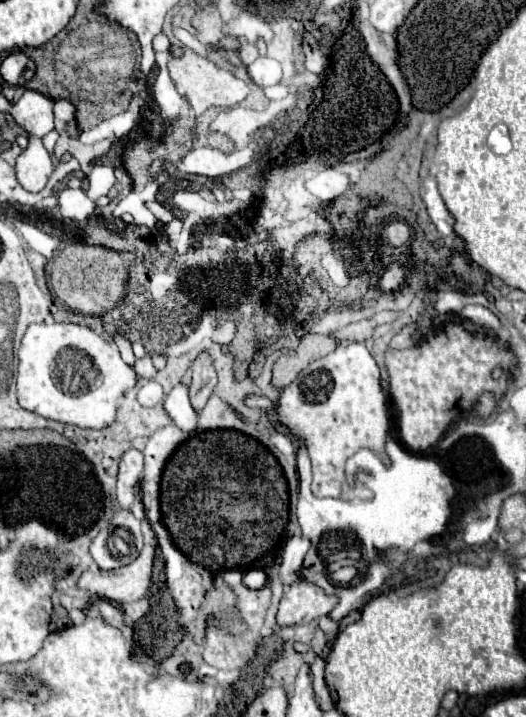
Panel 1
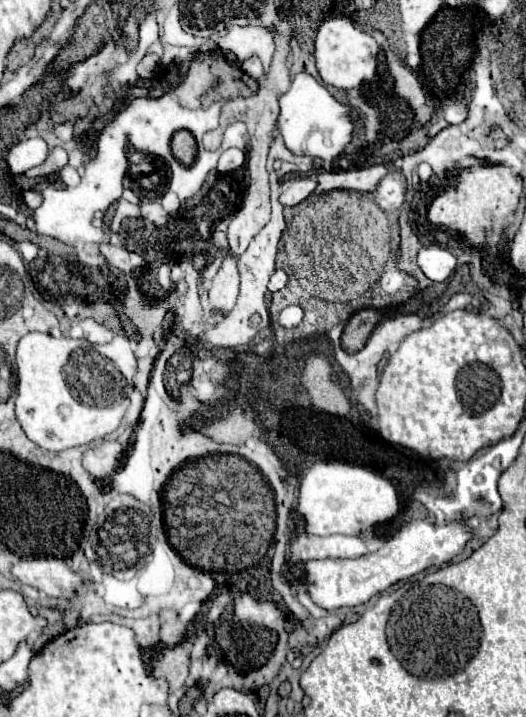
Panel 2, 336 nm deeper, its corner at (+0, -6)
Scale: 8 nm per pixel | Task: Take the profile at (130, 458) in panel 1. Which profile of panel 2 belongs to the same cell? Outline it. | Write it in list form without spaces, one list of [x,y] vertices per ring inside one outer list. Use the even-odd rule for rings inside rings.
[[[104,441],[98,447],[88,449],[82,457],[82,463],[96,479],[106,479],[118,467],[118,461],[122,459],[122,455],[124,455],[124,449],[118,441]]]

